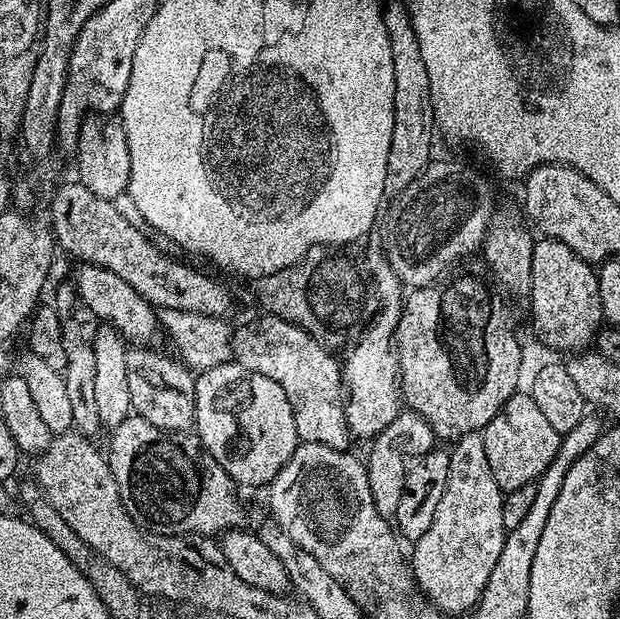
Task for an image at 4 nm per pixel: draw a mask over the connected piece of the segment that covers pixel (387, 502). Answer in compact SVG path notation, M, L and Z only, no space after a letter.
M403 409L380 434L374 436L369 447L370 456L364 459L368 489L372 489L372 501L376 501L376 509L380 509L382 515L392 517L400 506L400 496L404 494L404 481L410 465L424 453L435 450L436 436L424 417L415 411Z

